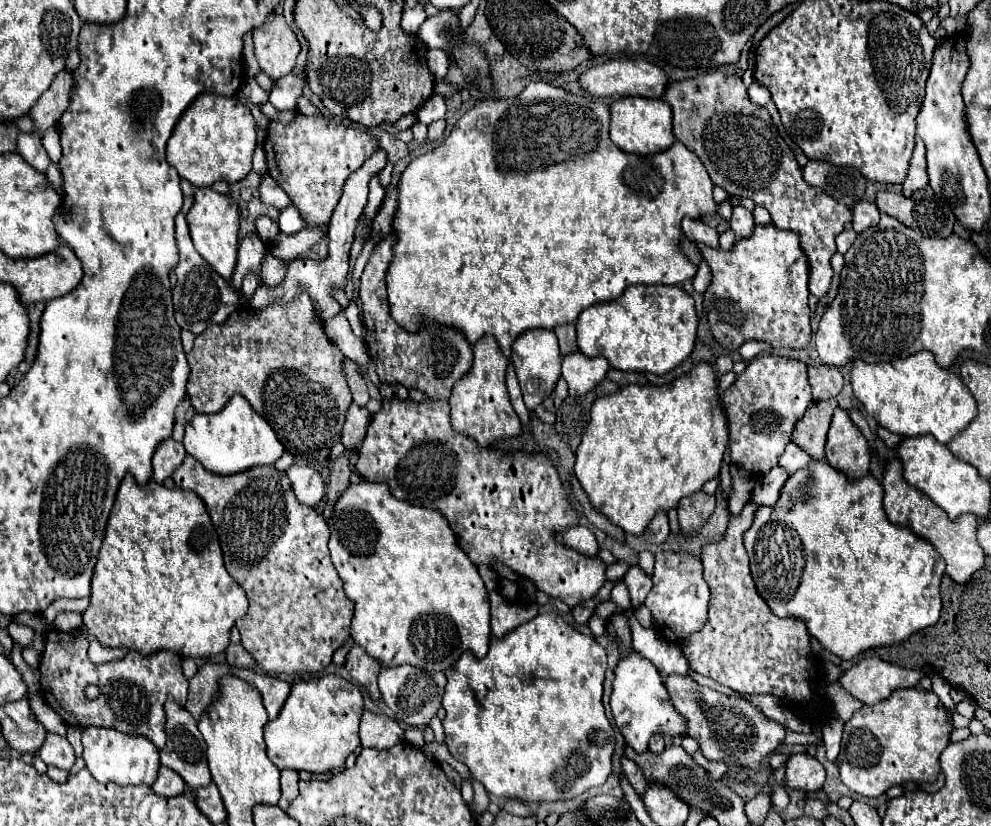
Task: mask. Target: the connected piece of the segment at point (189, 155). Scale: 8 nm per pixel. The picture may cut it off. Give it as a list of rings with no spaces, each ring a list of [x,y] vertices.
[[[210,92],[202,94],[176,122],[166,144],[166,160],[196,188],[212,186],[216,180],[238,182],[252,170],[252,152],[256,148],[254,126],[256,122],[250,110],[240,100]]]

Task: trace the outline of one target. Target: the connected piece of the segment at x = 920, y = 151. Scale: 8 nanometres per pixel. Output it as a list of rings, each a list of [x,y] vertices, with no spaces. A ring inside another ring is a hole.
[[[916,138],[916,148],[912,154],[912,162],[910,162],[910,170],[908,170],[908,178],[904,180],[904,196],[910,198],[916,190],[926,188],[928,186],[928,174],[926,174],[926,150],[924,150],[924,142],[922,138]]]

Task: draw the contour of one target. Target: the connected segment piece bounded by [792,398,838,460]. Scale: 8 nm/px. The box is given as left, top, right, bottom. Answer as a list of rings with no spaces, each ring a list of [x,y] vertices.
[[[836,398],[812,402],[812,406],[808,408],[808,414],[804,414],[800,424],[796,426],[796,434],[792,440],[804,450],[808,450],[812,456],[816,456],[818,460],[824,456],[826,434],[836,406],[838,406]]]

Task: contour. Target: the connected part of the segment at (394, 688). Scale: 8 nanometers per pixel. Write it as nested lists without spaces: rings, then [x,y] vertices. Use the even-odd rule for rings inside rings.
[[[402,664],[396,668],[384,668],[378,676],[378,686],[382,692],[382,700],[392,710],[394,718],[408,726],[428,726],[430,720],[442,708],[444,688],[446,688],[446,674],[444,672],[428,672],[420,670],[412,664]]]

